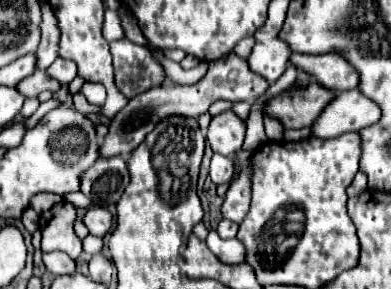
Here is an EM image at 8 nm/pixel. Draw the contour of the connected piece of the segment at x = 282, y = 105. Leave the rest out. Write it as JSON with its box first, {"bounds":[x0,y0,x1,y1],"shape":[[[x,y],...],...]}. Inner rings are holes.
{"bounds":[263,82,335,128],"shape":[[[311,82],[307,92],[283,92],[269,100],[263,108],[265,114],[279,118],[287,128],[311,128],[311,124],[319,118],[323,108],[335,98],[335,92],[321,86],[319,82]]]}

